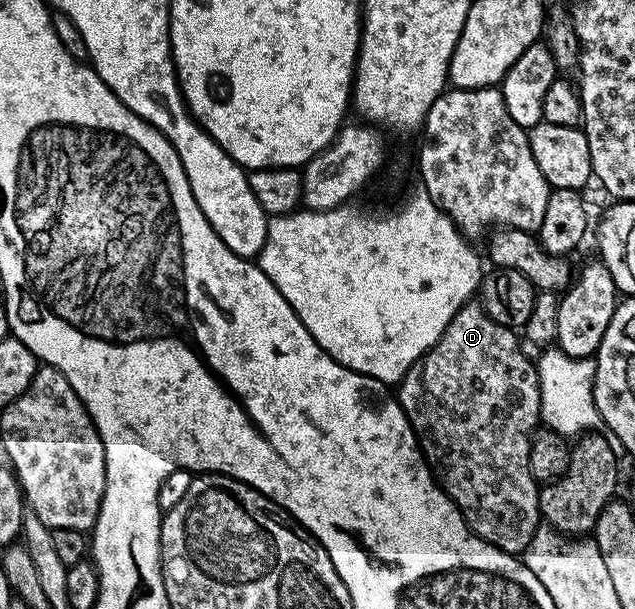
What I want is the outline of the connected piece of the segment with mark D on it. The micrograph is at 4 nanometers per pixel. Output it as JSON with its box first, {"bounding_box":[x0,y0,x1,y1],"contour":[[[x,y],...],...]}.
{"bounding_box":[395,302,542,556],"contour":[[[462,302],[459,313],[451,317],[445,332],[439,337],[439,341],[431,348],[426,355],[422,355],[411,365],[411,369],[402,377],[399,386],[395,391],[395,398],[400,403],[407,421],[413,426],[421,445],[421,454],[425,456],[425,462],[429,464],[434,476],[439,480],[441,488],[448,493],[451,501],[461,511],[461,516],[467,521],[467,525],[483,541],[503,549],[508,555],[520,556],[528,549],[528,543],[532,535],[536,533],[539,524],[542,522],[541,506],[539,505],[539,483],[533,478],[532,469],[529,467],[529,446],[531,436],[538,430],[541,419],[540,381],[537,377],[537,368],[534,360],[525,356],[521,348],[522,340],[517,340],[518,332],[512,327],[499,325],[499,321],[492,319],[480,302]]]}

